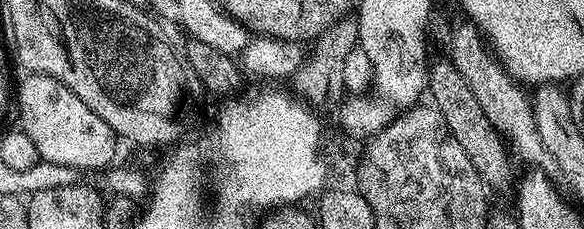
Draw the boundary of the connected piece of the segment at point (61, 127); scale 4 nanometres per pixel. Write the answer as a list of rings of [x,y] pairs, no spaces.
[[[28,74],[26,78],[27,80],[19,87],[18,126],[27,134],[29,141],[37,145],[39,158],[53,161],[57,165],[75,167],[81,173],[106,168],[114,160],[111,158],[115,155],[115,143],[117,144],[117,136],[111,127],[105,125],[105,121],[101,121],[101,117],[97,117],[97,113],[93,113],[93,109],[89,109],[89,105],[85,105],[81,97],[77,97],[77,93],[61,85],[61,81],[48,75]]]

